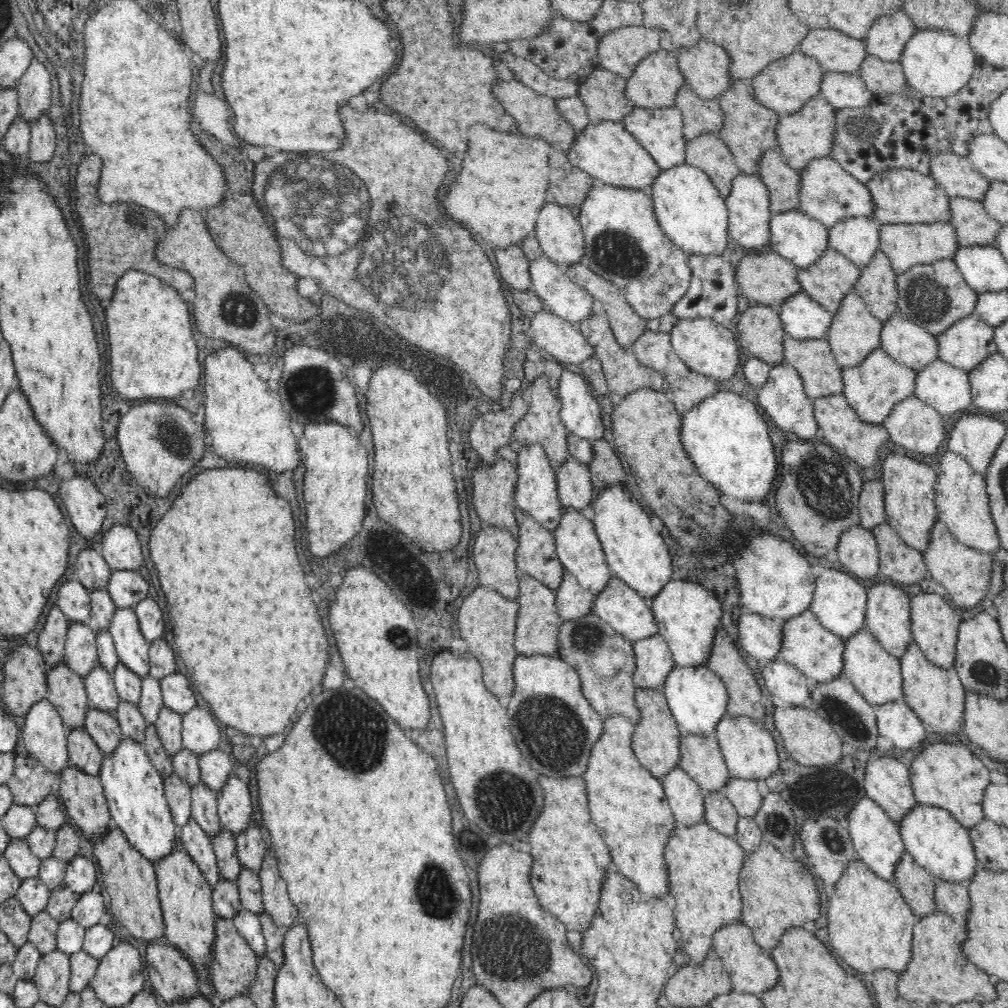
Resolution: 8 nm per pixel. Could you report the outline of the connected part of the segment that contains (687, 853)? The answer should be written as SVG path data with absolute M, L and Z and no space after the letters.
M701 821L694 825L675 825L664 848L669 894L673 897L674 924L693 964L700 965L713 947L713 936L726 924L741 921L742 900L738 881L746 853L736 838L726 836Z

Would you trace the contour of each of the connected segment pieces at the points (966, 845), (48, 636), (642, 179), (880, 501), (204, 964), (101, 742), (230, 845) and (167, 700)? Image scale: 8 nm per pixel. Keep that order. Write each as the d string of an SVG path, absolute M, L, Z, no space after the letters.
M917 803L904 814L897 826L906 853L929 874L948 882L967 884L972 880L978 870L978 863L969 830L961 825L949 810Z
M55 603L48 612L43 630L38 636L37 649L46 661L47 670L50 670L55 664L64 662L68 625L66 615L60 611L60 607Z
M600 120L596 125L590 123L582 132L576 133L576 140L572 142L572 148L569 148L567 158L574 166L587 172L594 181L620 188L636 188L647 193L661 170L652 155L648 154L648 151L644 150L638 140L626 130L624 123L612 120Z
M881 480L865 482L862 485L858 504L860 524L872 531L876 525L887 522L884 510L884 486Z
M176 837L174 850L163 863L156 866L157 889L165 924L164 940L180 953L184 953L184 958L188 959L197 973L200 995L204 995L208 1002L218 1007L220 1001L215 998L214 988L211 987L211 974L208 973L216 938L212 887L196 862L186 853L179 837Z
M91 704L85 716L84 729L94 739L103 755L114 753L123 737L116 717L112 713L96 710L96 707Z
M222 828L221 836L216 836L212 840L212 845L217 859L219 875L230 881L236 881L243 865L237 858L234 835Z
M174 671L166 678L160 679L159 683L162 689L163 704L170 710L184 716L191 708L197 706L191 682L184 674Z

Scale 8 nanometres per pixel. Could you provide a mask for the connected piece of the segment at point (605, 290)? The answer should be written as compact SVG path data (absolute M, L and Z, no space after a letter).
M581 262L564 269L567 275L586 289L598 306L603 308L616 340L630 350L637 337L647 331L646 319L635 312L614 283L586 268Z

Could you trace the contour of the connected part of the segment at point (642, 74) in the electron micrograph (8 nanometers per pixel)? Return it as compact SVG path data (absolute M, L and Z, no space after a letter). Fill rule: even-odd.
M660 48L656 52L650 52L636 64L632 76L626 79L624 94L638 108L672 108L675 106L676 92L684 83L684 75L680 74L676 55Z

